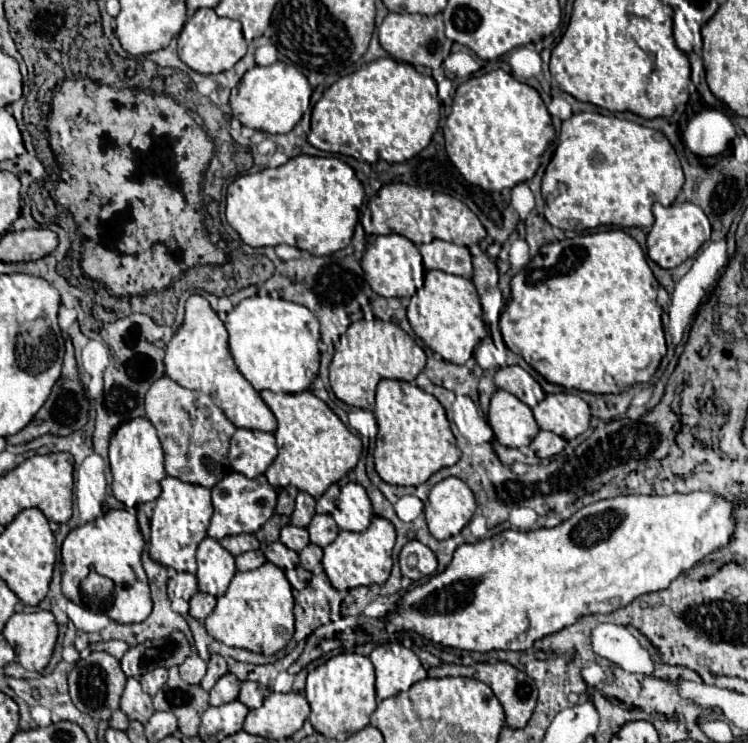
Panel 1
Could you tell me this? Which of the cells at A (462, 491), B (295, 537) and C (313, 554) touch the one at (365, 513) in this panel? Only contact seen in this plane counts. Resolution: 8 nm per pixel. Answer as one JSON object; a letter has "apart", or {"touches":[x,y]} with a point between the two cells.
{"A":"apart","B":"apart","C":"apart"}

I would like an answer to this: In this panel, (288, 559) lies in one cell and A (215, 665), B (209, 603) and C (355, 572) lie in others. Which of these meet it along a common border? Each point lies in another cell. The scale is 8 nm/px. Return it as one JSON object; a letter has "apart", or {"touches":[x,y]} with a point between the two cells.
{"A":"apart","B":"apart","C":"apart"}

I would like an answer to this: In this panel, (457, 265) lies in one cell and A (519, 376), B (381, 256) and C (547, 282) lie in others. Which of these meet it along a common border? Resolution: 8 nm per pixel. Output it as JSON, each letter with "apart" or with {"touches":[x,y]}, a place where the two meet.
{"A":"apart","B":{"touches":[422,258]},"C":"apart"}

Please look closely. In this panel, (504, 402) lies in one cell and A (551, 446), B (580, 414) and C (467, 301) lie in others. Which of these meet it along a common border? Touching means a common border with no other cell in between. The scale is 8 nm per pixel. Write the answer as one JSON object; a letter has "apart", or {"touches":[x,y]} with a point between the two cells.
{"A":{"touches":[533,439]},"B":{"touches":[535,419]},"C":"apart"}

